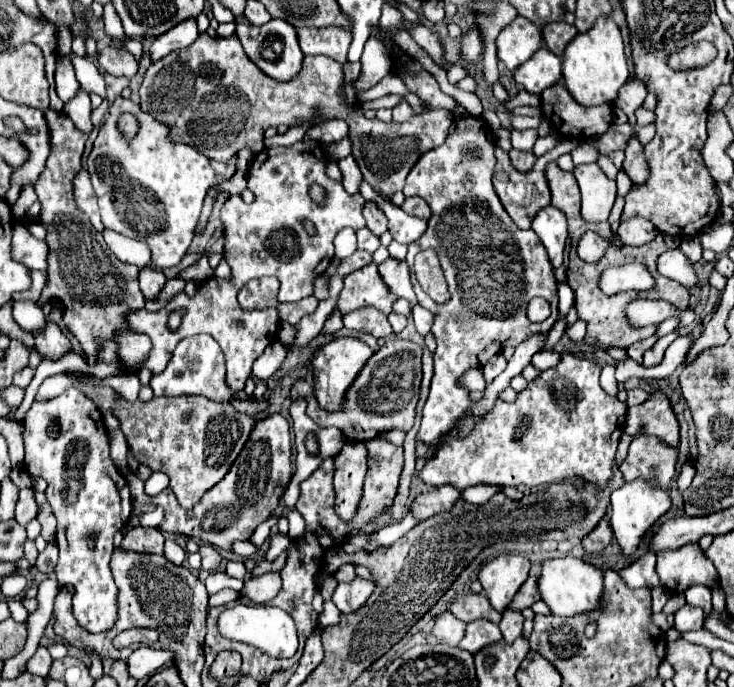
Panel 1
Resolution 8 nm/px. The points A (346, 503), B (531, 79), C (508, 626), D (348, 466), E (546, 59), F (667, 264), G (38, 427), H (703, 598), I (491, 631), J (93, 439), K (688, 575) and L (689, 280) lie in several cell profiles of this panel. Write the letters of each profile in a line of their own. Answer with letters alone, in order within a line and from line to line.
A D
B E
C
F L
G J
H
I
K

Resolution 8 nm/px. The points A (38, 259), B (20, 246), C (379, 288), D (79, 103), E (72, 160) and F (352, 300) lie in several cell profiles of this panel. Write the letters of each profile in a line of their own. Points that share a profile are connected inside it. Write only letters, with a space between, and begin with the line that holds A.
A B
C F
D
E

